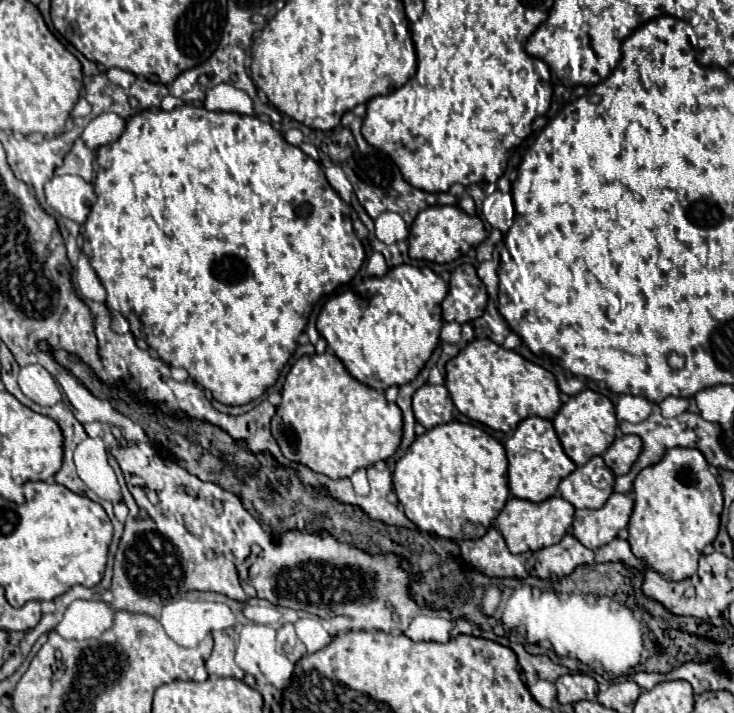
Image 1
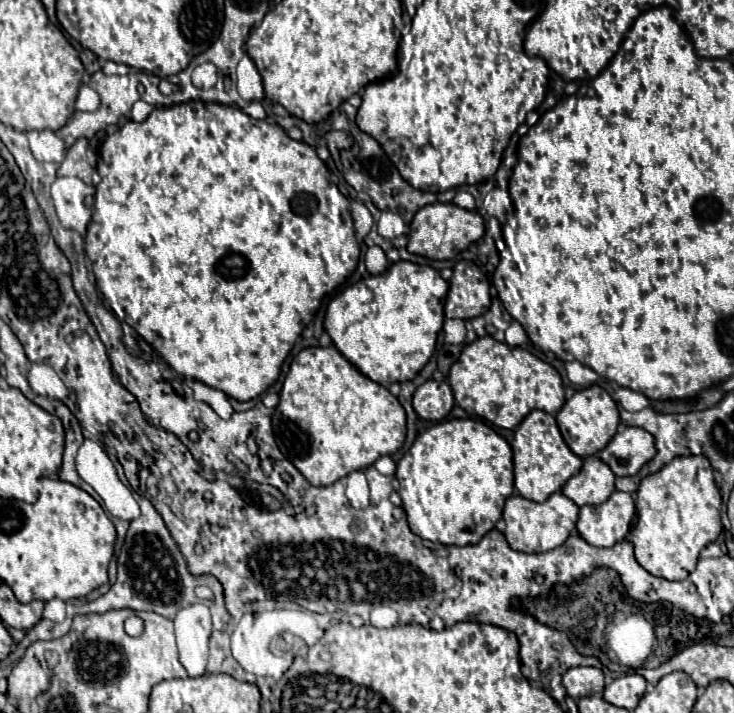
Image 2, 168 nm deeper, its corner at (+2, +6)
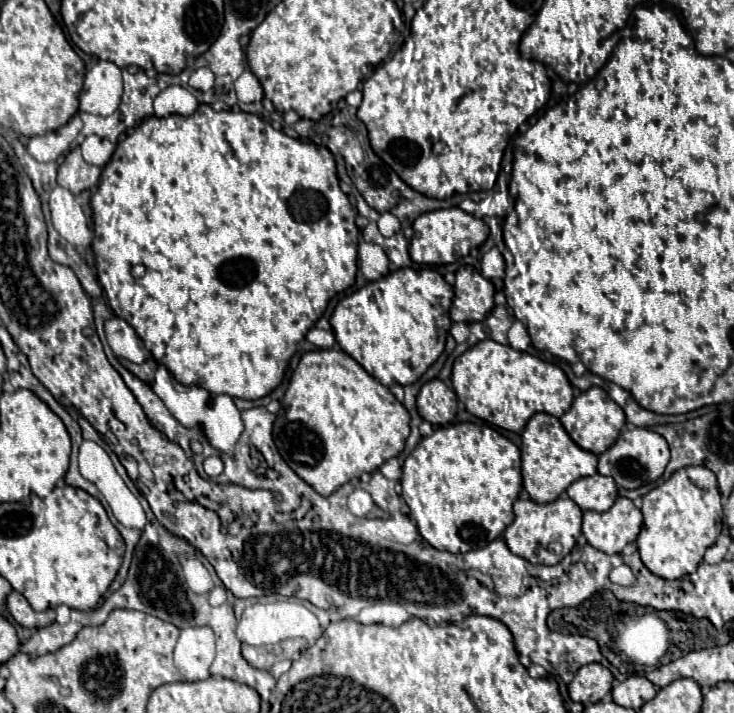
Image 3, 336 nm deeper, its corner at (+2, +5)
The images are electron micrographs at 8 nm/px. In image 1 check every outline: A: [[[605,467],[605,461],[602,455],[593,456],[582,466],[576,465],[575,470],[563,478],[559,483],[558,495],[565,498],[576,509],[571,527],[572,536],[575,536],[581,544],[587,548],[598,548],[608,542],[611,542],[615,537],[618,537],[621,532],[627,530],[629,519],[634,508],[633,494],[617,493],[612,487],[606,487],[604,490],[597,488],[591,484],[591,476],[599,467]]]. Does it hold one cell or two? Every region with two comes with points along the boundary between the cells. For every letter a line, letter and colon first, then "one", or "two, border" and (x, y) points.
A: two, border (614, 491), (599, 507), (576, 509)

